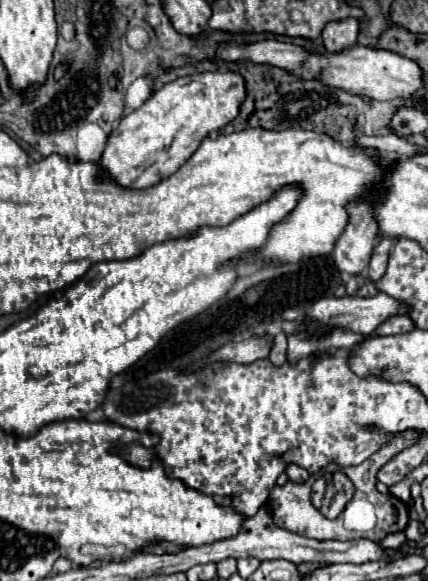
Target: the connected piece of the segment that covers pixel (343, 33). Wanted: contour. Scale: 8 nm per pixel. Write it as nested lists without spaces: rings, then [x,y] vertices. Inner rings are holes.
[[[344,18],[344,20],[332,20],[322,30],[324,48],[328,52],[340,52],[344,48],[350,48],[358,40],[358,26],[360,22],[356,18]]]

